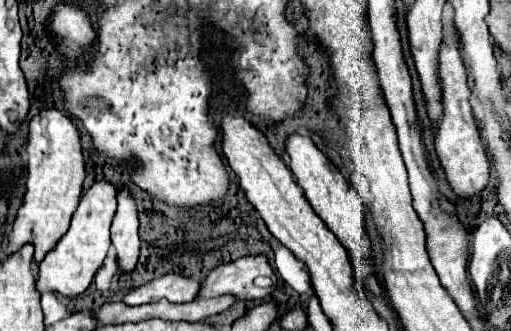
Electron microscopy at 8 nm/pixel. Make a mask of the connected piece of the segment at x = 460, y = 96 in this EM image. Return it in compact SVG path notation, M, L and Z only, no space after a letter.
M442 43L440 57L438 57L438 81L442 89L442 115L438 121L438 133L436 133L436 153L440 157L440 163L446 171L446 179L452 185L452 189L462 195L470 197L476 191L484 189L490 177L490 165L488 157L482 147L480 131L476 125L476 119L470 109L470 87L468 87L468 75L466 65L462 61L462 53L458 45Z

